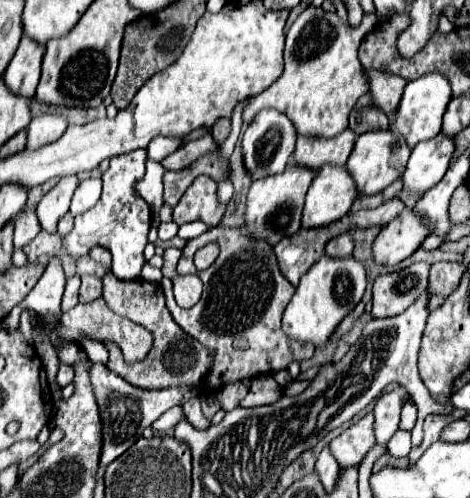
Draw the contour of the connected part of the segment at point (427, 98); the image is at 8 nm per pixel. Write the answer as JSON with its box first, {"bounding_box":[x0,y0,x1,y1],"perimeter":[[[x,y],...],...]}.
{"bounding_box":[391,73,451,147],"perimeter":[[[429,73],[429,75],[423,75],[419,79],[415,79],[415,81],[409,81],[407,87],[405,87],[403,99],[399,103],[399,109],[395,113],[395,121],[393,121],[391,129],[395,133],[403,135],[407,139],[409,147],[415,147],[419,141],[433,139],[441,131],[443,113],[445,113],[449,101],[451,101],[451,85],[445,79],[445,75]]]}

